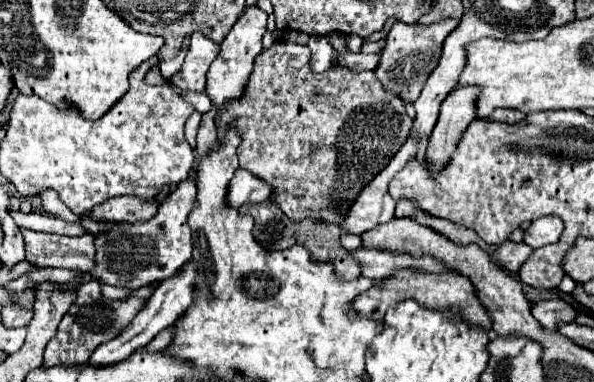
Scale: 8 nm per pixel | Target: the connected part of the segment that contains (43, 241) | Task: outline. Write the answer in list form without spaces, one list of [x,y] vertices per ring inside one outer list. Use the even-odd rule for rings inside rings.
[[[22,229],[26,243],[26,261],[38,267],[66,267],[90,273],[96,267],[94,237],[64,237]]]

